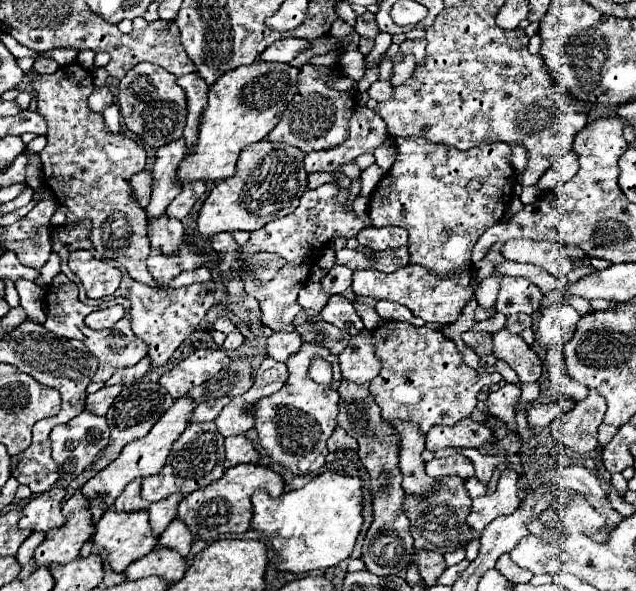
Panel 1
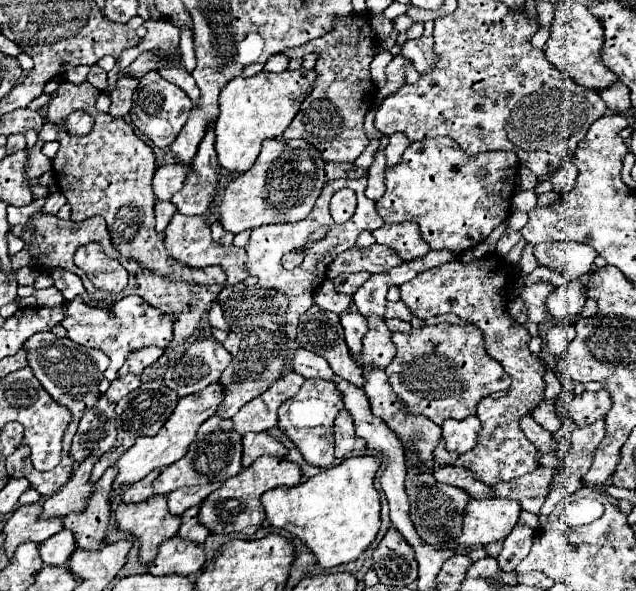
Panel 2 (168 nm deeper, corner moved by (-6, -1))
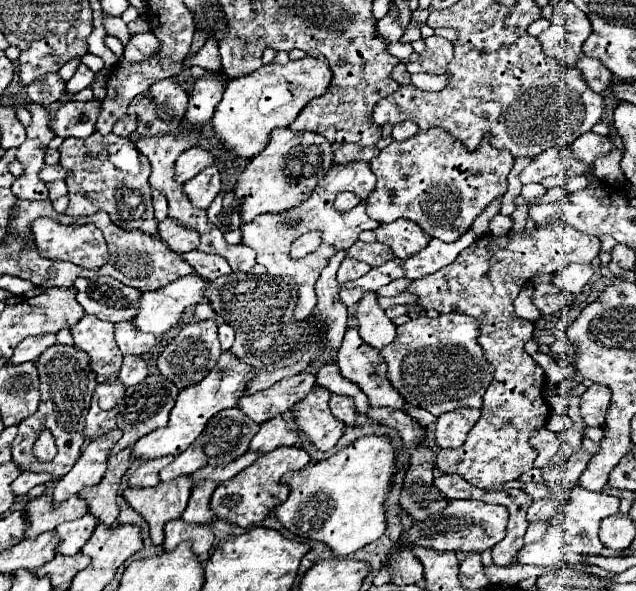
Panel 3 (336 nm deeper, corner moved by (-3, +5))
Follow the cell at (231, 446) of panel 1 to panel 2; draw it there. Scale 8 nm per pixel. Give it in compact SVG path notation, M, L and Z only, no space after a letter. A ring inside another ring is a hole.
M249 432L243 436L243 468L251 466L259 456L287 456L287 448L267 432Z

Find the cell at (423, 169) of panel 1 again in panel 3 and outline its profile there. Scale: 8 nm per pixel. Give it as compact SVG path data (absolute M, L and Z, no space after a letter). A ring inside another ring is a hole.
M430 128L406 142L392 142L370 160L376 188L366 200L366 212L378 222L408 218L432 238L456 242L470 230L476 216L506 192L506 178L512 164L514 158L506 150L480 144L480 148L468 152L464 144L446 130Z

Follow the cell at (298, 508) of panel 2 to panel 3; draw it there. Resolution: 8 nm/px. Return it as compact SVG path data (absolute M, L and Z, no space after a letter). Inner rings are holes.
M364 436L358 438L352 446L342 448L336 456L322 460L318 464L308 464L300 472L288 472L284 476L284 484L290 488L288 500L276 506L276 518L284 528L290 532L324 542L334 556L348 556L366 544L378 540L386 530L386 516L384 516L384 500L390 486L390 478L396 472L394 466L394 448L386 436Z

